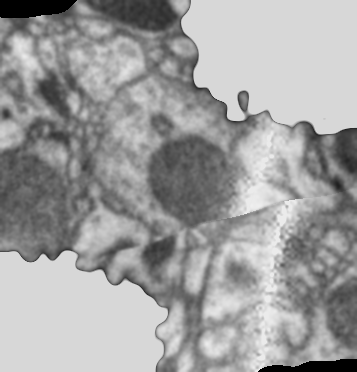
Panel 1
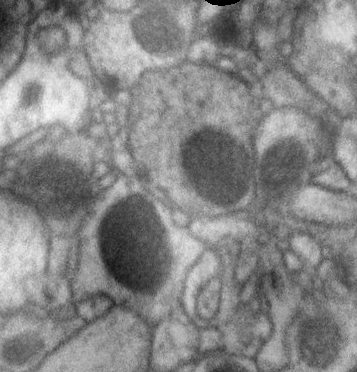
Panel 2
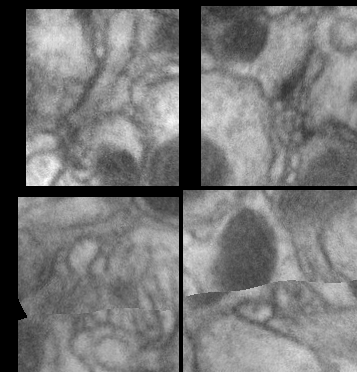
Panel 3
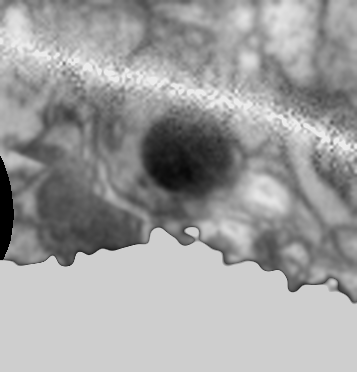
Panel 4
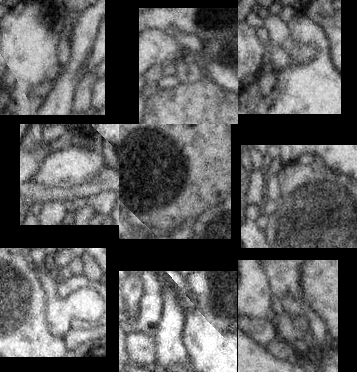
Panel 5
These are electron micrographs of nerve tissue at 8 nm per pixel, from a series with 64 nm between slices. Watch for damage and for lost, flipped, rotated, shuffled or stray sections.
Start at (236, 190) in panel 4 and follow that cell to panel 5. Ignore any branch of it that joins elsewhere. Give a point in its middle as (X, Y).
(69, 167)

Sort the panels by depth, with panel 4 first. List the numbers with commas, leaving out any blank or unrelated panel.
4, 1, 5, 3, 2

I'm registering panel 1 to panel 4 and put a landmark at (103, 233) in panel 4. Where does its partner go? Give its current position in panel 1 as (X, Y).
(32, 234)

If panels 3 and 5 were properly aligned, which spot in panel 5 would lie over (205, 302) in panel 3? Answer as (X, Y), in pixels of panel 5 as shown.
(226, 329)

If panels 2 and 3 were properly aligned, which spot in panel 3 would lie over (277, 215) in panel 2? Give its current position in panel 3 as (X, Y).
(111, 218)

